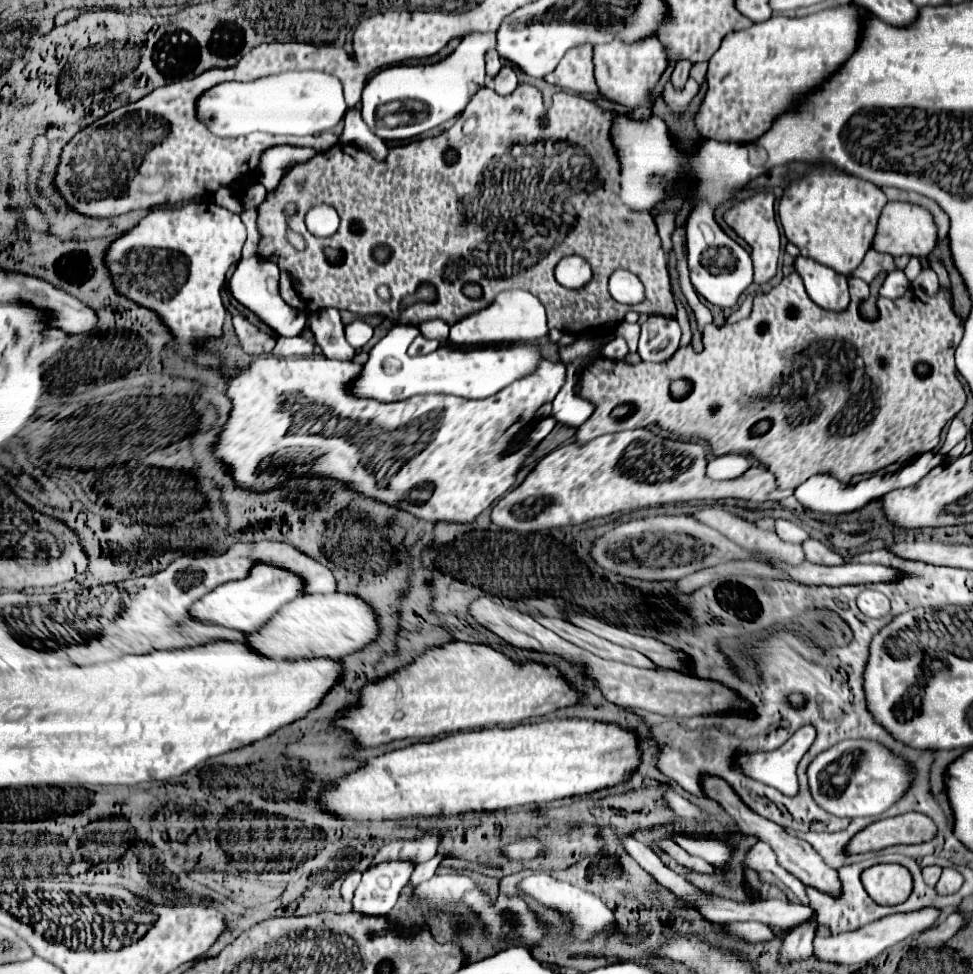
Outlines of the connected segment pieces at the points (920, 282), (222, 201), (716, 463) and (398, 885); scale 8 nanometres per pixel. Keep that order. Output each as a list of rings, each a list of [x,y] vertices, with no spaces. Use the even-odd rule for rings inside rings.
[[[932,268],[922,270],[922,274],[914,280],[914,288],[922,288],[926,294],[934,296],[938,292],[938,276]]]
[[[219,188],[214,193],[214,202],[222,207],[227,208],[235,214],[242,214],[242,206],[231,188]]]
[[[724,454],[708,460],[706,476],[712,480],[732,480],[744,474],[752,462],[744,454]]]
[[[382,862],[362,874],[352,908],[364,916],[386,916],[406,886],[414,866],[410,862]]]

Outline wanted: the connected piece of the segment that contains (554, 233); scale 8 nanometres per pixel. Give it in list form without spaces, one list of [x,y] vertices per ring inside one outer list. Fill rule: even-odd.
[[[518,86],[508,96],[500,96],[490,88],[480,88],[448,132],[436,138],[410,140],[404,146],[392,146],[382,162],[346,144],[336,144],[326,152],[318,152],[304,164],[296,164],[282,178],[278,188],[270,190],[266,200],[258,206],[258,254],[266,254],[268,260],[276,262],[280,274],[290,280],[298,298],[310,298],[318,310],[336,308],[362,316],[384,316],[396,324],[418,326],[424,320],[436,318],[446,324],[454,324],[488,306],[496,294],[504,290],[504,286],[506,290],[520,286],[522,290],[532,292],[546,308],[548,328],[568,332],[570,336],[582,336],[586,340],[596,340],[612,332],[628,310],[648,316],[660,314],[676,318],[676,304],[670,292],[666,260],[656,224],[648,212],[626,210],[618,196],[620,184],[614,180],[618,174],[618,156],[610,142],[612,112],[600,110],[594,102],[582,96],[556,92],[552,108],[546,114],[546,122],[540,122],[542,116],[544,104],[538,88]],[[468,116],[478,120],[472,134],[462,132],[462,124]],[[446,148],[454,148],[458,152],[458,160],[454,164],[444,160]],[[288,202],[298,204],[298,212],[290,218],[282,212]],[[322,202],[334,206],[340,214],[340,228],[330,238],[312,236],[304,224],[308,206]],[[288,232],[298,232],[306,240],[306,248],[292,248],[286,238]],[[324,248],[340,250],[340,262],[330,264],[324,256]],[[378,250],[384,250],[386,262],[376,260]],[[574,254],[594,266],[594,278],[580,290],[568,290],[554,278],[556,264]],[[618,268],[630,270],[642,282],[648,282],[646,300],[642,304],[622,306],[612,300],[608,294],[608,278]],[[424,282],[434,286],[436,298],[432,302],[414,302],[408,308],[402,308],[402,298],[414,294]],[[466,282],[480,284],[482,298],[466,298],[462,294],[462,286]],[[378,284],[386,284],[390,288],[390,302],[376,296],[374,290]]]

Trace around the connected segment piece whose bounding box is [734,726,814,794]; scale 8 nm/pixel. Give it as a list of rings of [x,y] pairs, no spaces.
[[[800,728],[782,748],[770,752],[738,752],[734,758],[734,766],[740,774],[748,778],[758,778],[758,782],[772,786],[784,794],[798,792],[796,780],[796,764],[804,756],[804,752],[814,742],[814,728]]]

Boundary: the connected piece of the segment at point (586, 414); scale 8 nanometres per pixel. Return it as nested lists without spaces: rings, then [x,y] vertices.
[[[582,358],[582,360],[576,360],[574,364],[568,366],[568,378],[566,378],[566,384],[564,388],[556,394],[554,398],[554,404],[552,404],[552,416],[570,426],[570,428],[576,428],[580,426],[586,418],[590,418],[590,414],[594,412],[594,406],[584,400],[584,398],[578,398],[576,394],[576,384],[578,384],[578,368],[582,362],[588,362],[588,358]]]

